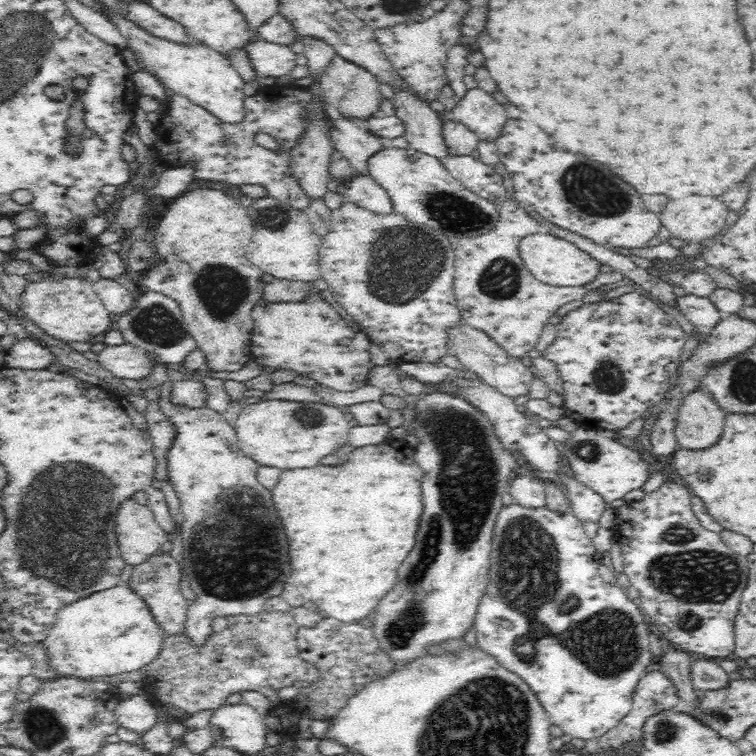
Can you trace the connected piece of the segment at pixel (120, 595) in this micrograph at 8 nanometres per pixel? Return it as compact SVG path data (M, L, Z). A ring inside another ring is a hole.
M118 583L60 608L55 625L41 643L60 676L89 680L142 670L158 656L164 637L144 601L126 584Z

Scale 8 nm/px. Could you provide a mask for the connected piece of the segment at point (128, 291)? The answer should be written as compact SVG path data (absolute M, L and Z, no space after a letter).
M104 278L93 282L93 286L108 311L120 314L133 308L137 294L131 288L122 286L120 282L115 282L115 280Z

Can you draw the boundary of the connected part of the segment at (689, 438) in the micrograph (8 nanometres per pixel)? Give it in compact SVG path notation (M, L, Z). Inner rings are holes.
M701 390L683 401L675 430L679 450L702 453L722 438L727 414Z

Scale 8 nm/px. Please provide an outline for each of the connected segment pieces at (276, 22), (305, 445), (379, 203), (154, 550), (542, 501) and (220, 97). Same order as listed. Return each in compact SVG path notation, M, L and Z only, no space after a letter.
M281 11L254 30L254 37L258 39L288 46L298 42L300 35L301 32L294 28L293 22Z
M262 399L257 404L243 405L241 409L233 428L237 445L260 466L274 466L282 470L312 468L348 441L351 424L344 418L343 409L333 405Z
M359 174L348 179L344 201L350 201L376 214L392 213L388 193L368 174Z
M131 497L120 504L114 521L118 549L127 564L135 566L146 562L152 555L161 553L162 545L166 544L168 539L168 534L156 523L152 510L147 505L139 504Z
M515 476L508 484L507 492L512 502L524 509L543 509L546 507L546 486L543 476Z
M110 12L109 14L112 17L112 22L117 25L118 30L127 38L128 46L140 54L142 62L146 65L145 71L156 77L164 87L170 88L172 92L186 97L190 102L208 111L222 122L236 124L244 120L246 116L245 102L247 97L242 93L242 88L244 88L245 81L233 68L230 61L226 61L220 53L214 52L204 45L200 47L186 47L186 45L177 45L176 43L162 41L156 37L152 37L152 35L140 29L140 27L137 27L128 19L118 18Z

